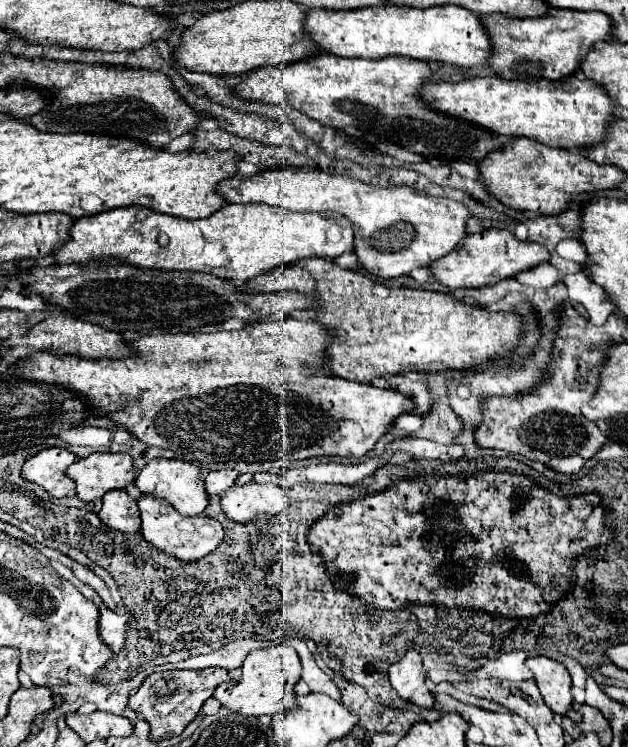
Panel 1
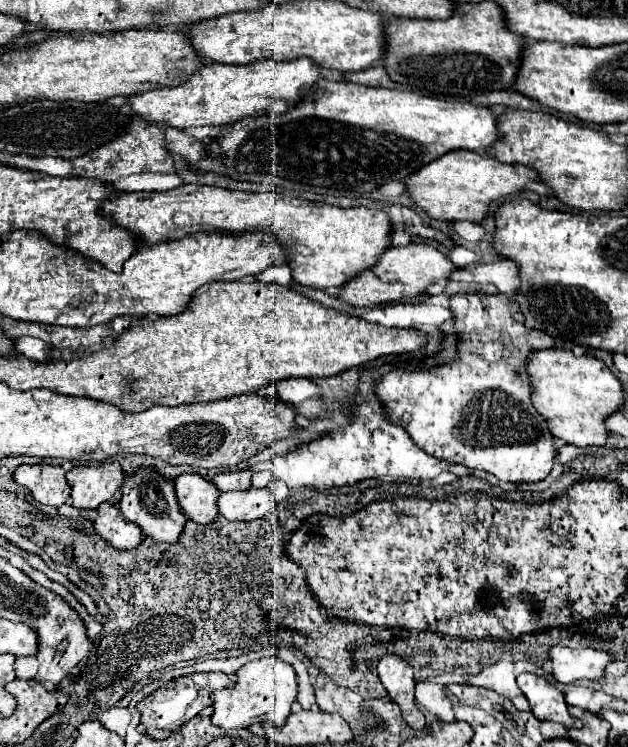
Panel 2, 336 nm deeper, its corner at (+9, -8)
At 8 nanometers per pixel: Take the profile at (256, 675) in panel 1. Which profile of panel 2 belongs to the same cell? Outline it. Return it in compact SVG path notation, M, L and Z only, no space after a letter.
M278 656L252 660L236 672L236 684L232 688L212 692L212 722L222 728L248 728L252 724L264 722L272 722L274 726L282 728L290 714L290 706L296 700L296 686L298 682L294 668Z

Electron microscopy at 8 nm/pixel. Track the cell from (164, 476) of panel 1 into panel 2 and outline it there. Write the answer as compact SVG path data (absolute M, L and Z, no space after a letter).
M180 474L174 480L176 496L186 518L198 524L210 524L218 514L216 500L220 496L218 488L204 480L200 474Z

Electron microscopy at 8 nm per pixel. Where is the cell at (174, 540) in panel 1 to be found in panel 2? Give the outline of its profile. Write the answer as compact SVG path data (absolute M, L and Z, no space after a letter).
M140 468L136 474L126 476L122 484L122 500L120 500L120 510L126 520L138 524L144 532L144 536L164 542L164 544L174 544L186 524L186 516L182 514L176 492L174 492L174 482L170 478L164 478L160 472L154 468Z

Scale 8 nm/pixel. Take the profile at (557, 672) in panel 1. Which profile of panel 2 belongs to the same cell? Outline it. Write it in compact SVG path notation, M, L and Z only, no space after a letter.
M524 672L518 676L518 686L528 698L530 708L538 720L560 722L566 728L574 724L574 718L570 716L564 702L564 694L550 680L532 672Z

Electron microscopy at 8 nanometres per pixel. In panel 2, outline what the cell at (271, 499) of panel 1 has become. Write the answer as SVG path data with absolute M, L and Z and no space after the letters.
M250 488L244 492L222 492L218 510L228 520L256 520L274 510L274 498L268 488Z

